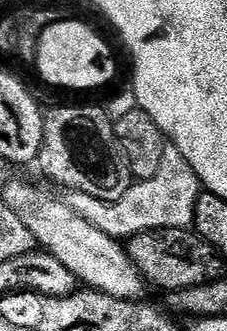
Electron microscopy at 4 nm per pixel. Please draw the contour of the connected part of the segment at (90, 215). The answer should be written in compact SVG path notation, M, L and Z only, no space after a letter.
M174 147L164 148L161 155L161 168L153 179L135 181L131 188L116 201L93 199L93 195L71 193L71 210L93 227L105 231L105 235L116 239L130 239L139 233L148 233L154 229L185 229L195 224L195 208L201 192L199 177L189 167L185 155Z

